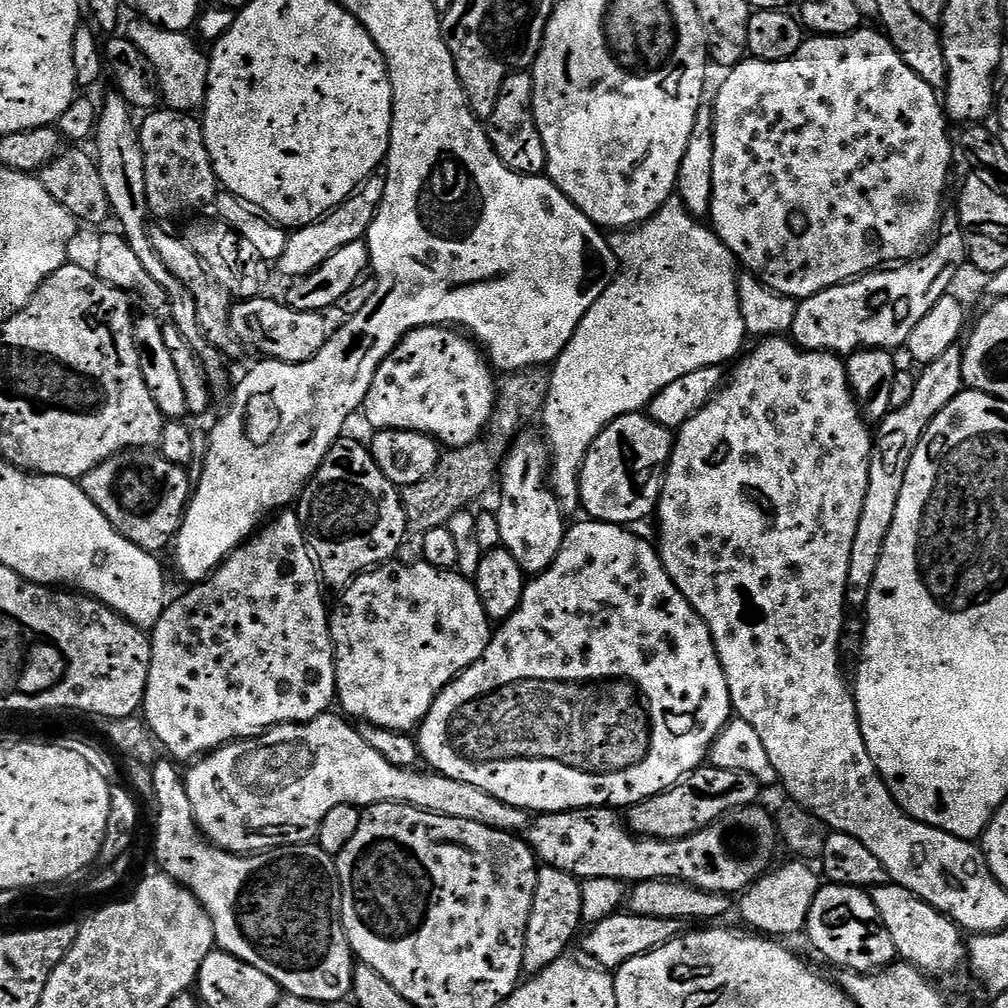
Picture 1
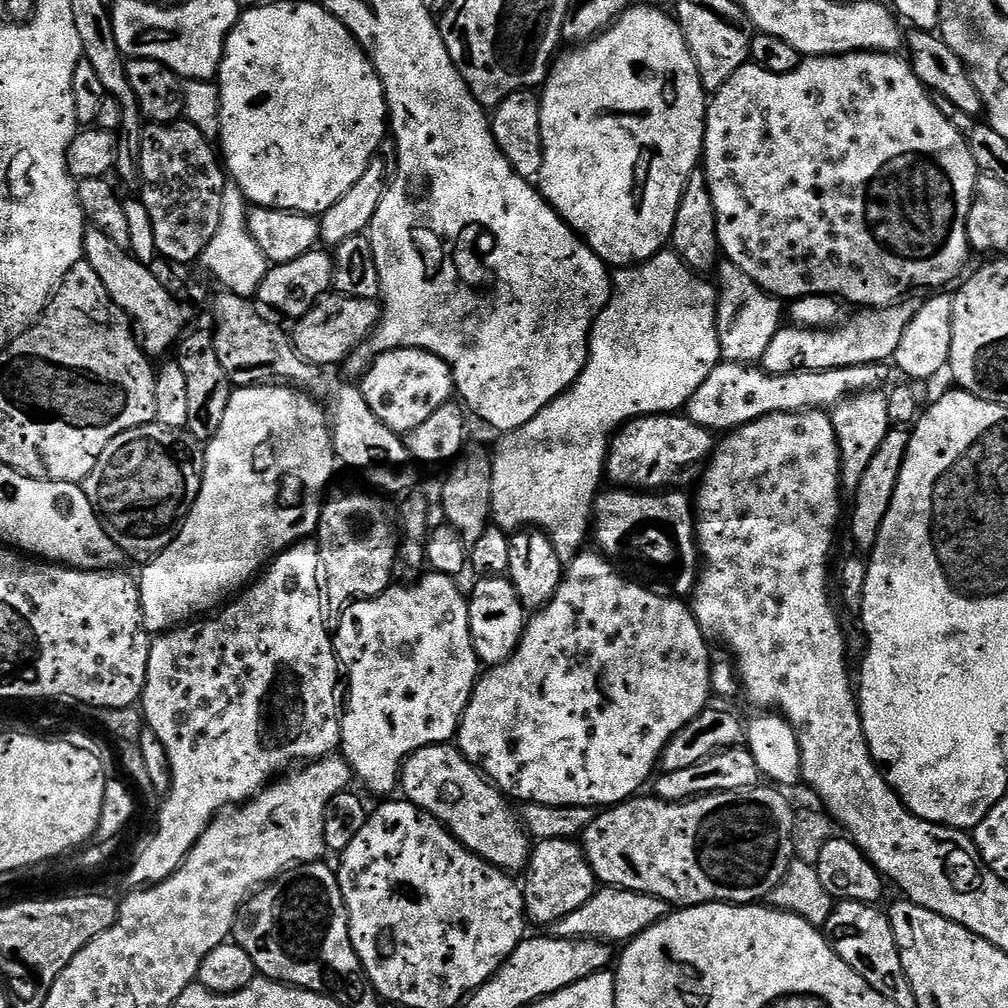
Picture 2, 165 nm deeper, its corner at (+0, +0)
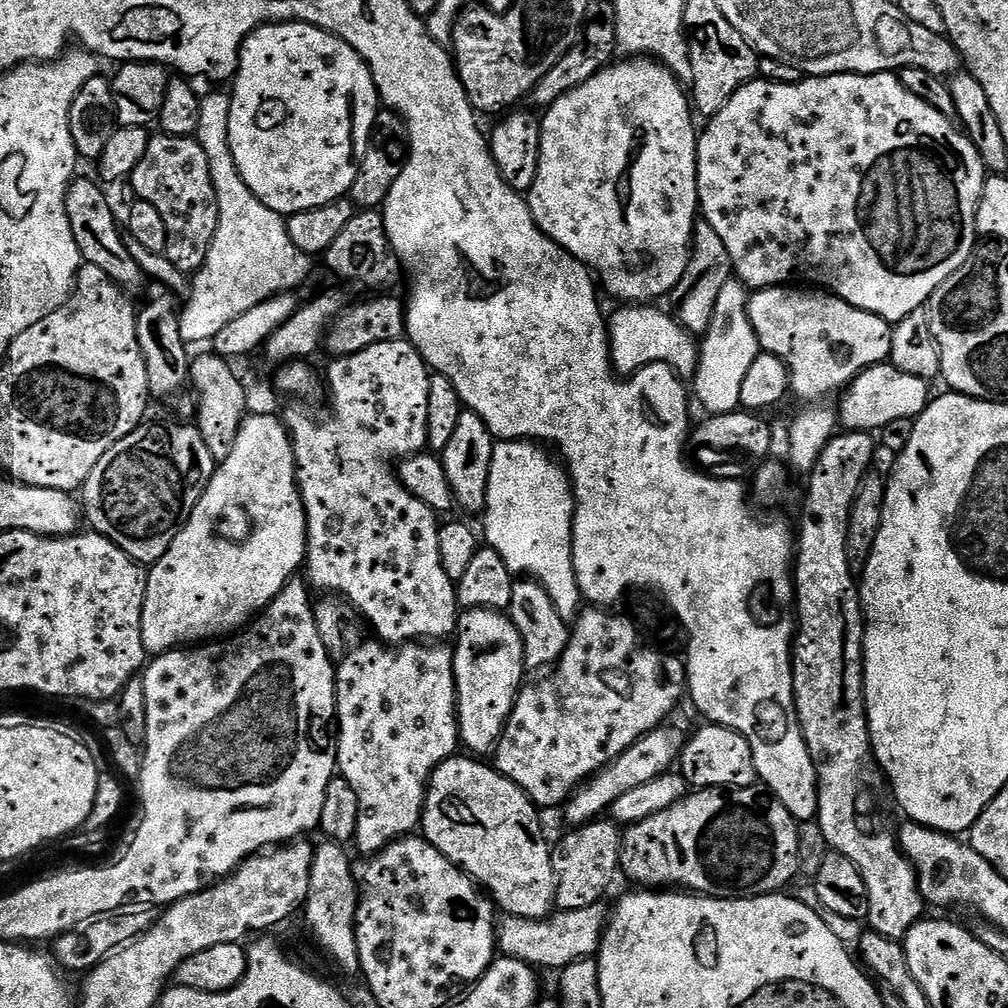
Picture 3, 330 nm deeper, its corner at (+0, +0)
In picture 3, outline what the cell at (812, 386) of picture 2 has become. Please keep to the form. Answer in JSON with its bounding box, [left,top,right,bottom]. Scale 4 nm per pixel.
[838,363,930,433]

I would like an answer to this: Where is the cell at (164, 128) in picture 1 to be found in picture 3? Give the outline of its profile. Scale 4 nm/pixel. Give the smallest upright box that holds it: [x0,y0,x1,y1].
[131,135,220,274]

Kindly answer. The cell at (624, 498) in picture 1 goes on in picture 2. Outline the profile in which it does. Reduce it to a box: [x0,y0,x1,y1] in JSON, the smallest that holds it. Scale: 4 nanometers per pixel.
[606,414,714,494]

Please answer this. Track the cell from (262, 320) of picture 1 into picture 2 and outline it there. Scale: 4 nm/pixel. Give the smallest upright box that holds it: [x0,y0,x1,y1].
[290,294,381,365]

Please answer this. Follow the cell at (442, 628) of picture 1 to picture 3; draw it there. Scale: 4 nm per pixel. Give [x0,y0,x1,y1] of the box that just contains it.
[336,642,460,854]

